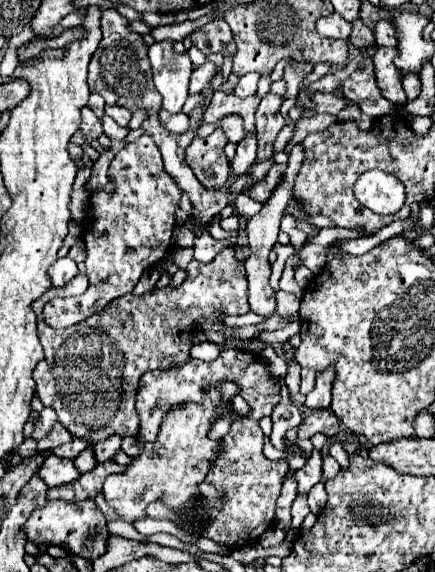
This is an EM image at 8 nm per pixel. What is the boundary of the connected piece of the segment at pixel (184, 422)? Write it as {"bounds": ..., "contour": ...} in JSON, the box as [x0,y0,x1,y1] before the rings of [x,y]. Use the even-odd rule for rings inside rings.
{"bounds":[103,382,241,538],"contour":[[[219,382],[207,386],[203,402],[187,402],[171,408],[167,416],[163,416],[156,441],[145,442],[139,456],[129,462],[125,472],[107,476],[103,484],[103,496],[119,520],[129,524],[143,520],[147,518],[147,506],[161,500],[167,508],[185,518],[185,522],[177,522],[183,532],[201,538],[201,522],[197,518],[197,508],[201,506],[199,484],[205,480],[217,454],[221,452],[221,440],[209,440],[209,430],[223,416],[225,402],[231,402],[239,390],[241,388],[233,382]]]}

